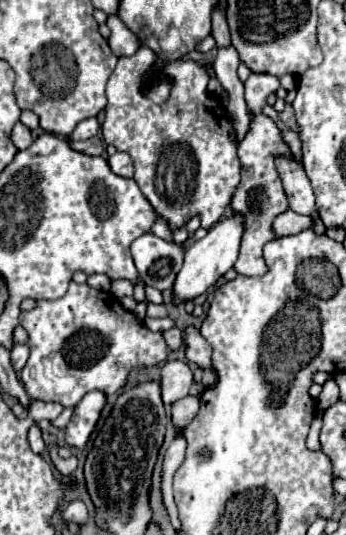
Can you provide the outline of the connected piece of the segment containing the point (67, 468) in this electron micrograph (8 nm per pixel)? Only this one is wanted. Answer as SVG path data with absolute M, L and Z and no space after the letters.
M52 445L50 447L50 457L52 457L52 461L54 461L54 465L56 465L56 469L60 471L60 475L64 475L64 477L70 477L72 473L74 473L74 469L78 467L78 459L76 457L70 457L70 459L60 459L58 455L56 455L56 445Z

